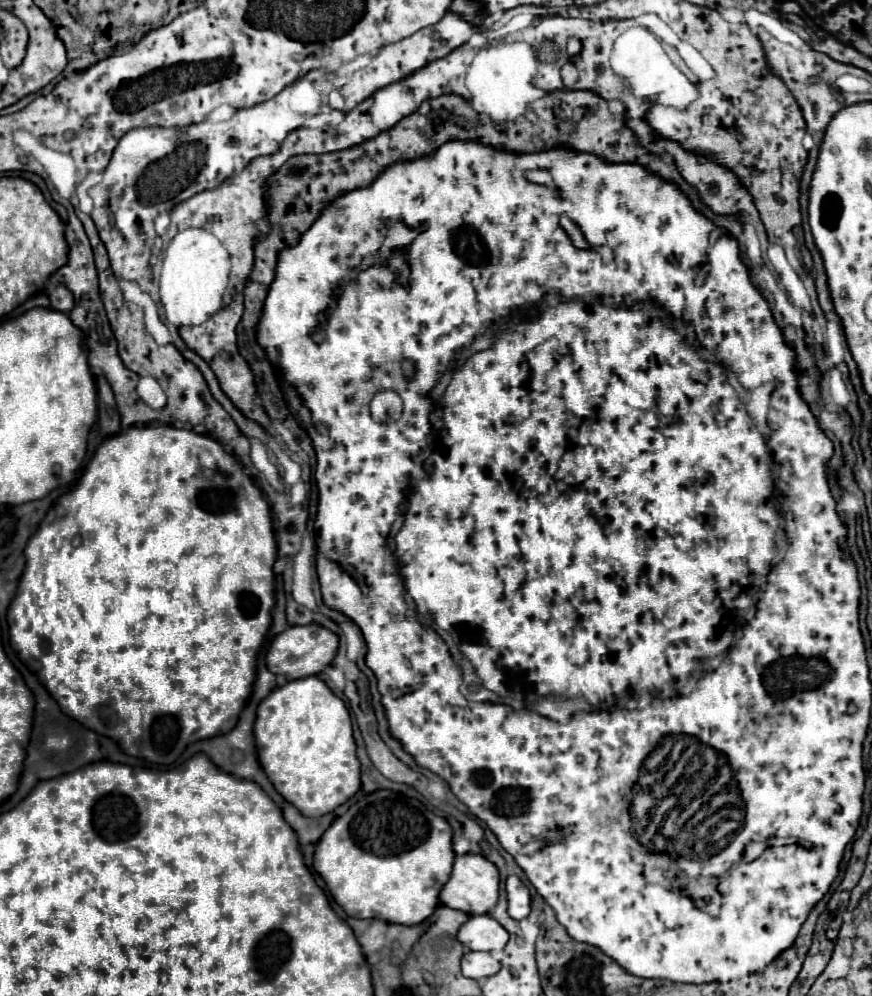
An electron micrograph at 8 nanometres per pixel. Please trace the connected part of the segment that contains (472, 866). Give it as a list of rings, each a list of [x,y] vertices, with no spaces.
[[[481,854],[457,856],[453,862],[451,878],[439,894],[441,904],[467,914],[489,914],[495,908],[497,898],[499,898],[499,870]]]

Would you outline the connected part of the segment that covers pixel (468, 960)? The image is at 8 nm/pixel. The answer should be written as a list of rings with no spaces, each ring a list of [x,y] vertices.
[[[467,952],[461,958],[461,972],[467,978],[479,980],[495,974],[499,970],[499,960],[495,960],[489,952]]]

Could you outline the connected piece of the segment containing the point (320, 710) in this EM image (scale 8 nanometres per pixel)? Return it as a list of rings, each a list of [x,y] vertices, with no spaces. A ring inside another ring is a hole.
[[[307,676],[275,688],[257,706],[255,752],[275,790],[303,816],[315,818],[345,804],[361,786],[349,712],[323,680]]]

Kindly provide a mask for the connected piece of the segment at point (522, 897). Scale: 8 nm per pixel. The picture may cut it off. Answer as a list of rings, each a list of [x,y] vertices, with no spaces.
[[[509,876],[507,878],[507,912],[511,918],[515,920],[523,920],[529,916],[529,890],[527,886],[517,878],[517,876]]]

